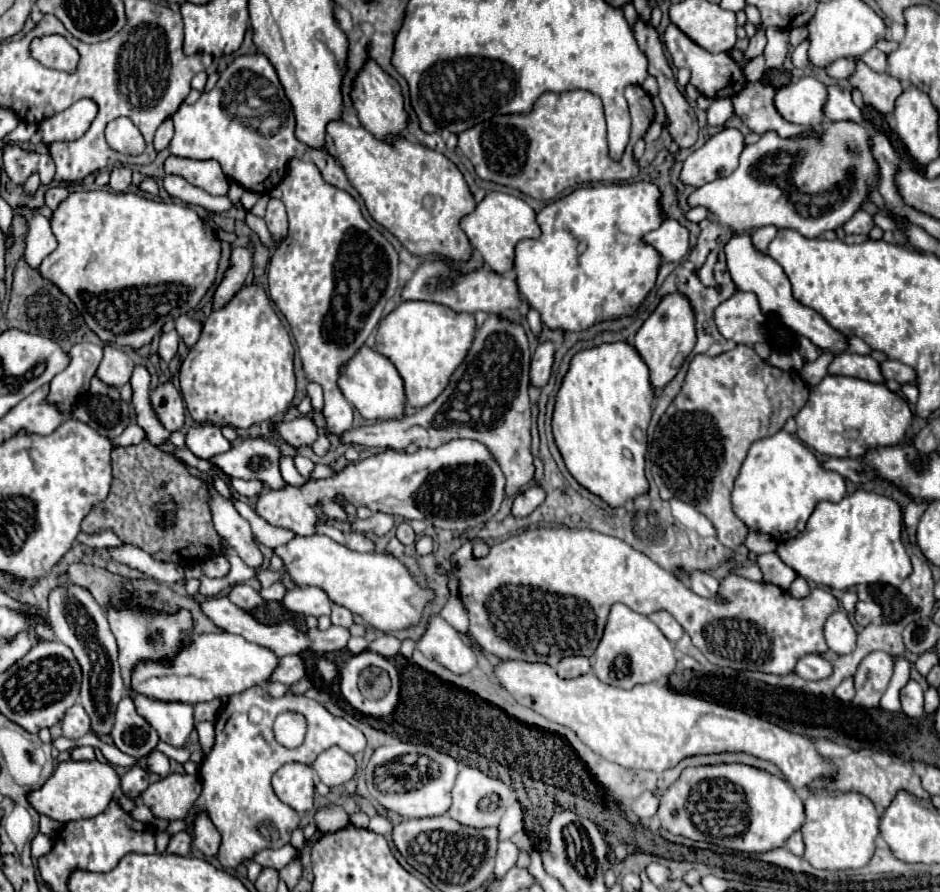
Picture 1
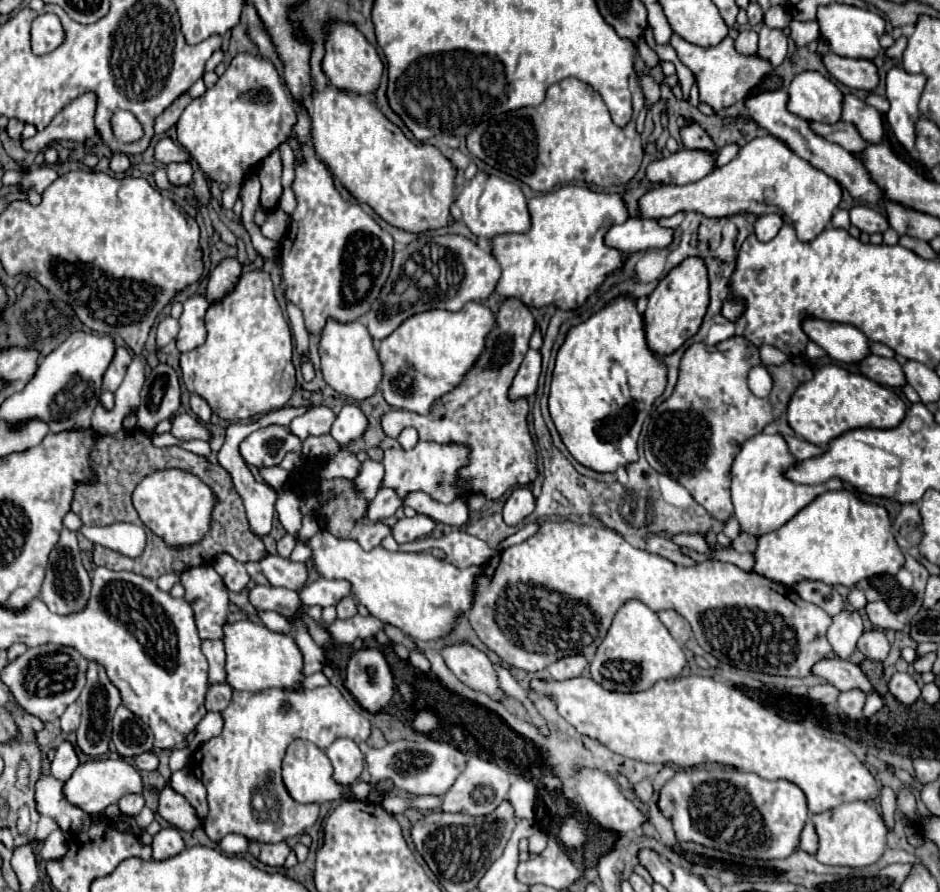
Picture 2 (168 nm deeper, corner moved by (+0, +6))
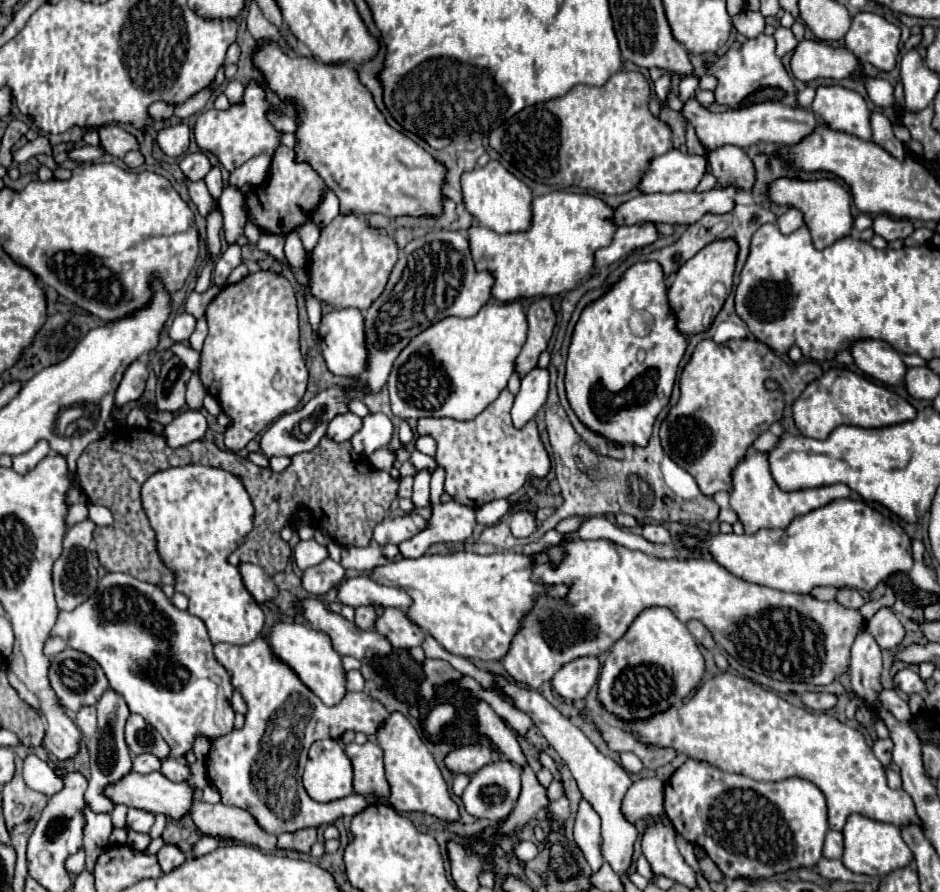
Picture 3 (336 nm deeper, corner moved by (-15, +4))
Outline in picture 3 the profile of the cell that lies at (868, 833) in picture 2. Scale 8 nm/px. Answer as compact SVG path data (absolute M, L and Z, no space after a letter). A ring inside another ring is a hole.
M852 813L842 829L844 835L844 855L842 863L852 873L864 873L864 875L886 875L898 867L904 867L912 861L912 851L900 837L900 829L890 823L882 823L876 819L868 819L864 815Z

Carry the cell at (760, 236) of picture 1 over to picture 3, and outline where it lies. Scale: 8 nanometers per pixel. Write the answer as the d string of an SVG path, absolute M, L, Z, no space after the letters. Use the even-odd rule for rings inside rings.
M788 209L784 215L778 217L778 229L784 235L790 235L792 231L796 231L802 225L804 225L804 219L802 219L802 213L798 209Z

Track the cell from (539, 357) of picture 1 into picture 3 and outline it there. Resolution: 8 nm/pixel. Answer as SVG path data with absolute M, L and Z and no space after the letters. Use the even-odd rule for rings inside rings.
M532 369L520 385L520 391L516 393L516 401L512 407L512 421L514 427L522 427L526 425L530 419L536 417L538 409L546 403L546 395L548 395L548 369Z

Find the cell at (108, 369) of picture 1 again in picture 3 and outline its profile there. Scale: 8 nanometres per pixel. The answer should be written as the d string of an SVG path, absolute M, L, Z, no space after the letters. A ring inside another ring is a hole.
M136 359L124 373L122 377L122 383L118 385L118 391L116 391L116 407L122 407L126 403L132 403L136 399L140 399L142 391L144 391L144 385L146 385L146 379L148 379L148 371L146 371L146 365L142 359Z

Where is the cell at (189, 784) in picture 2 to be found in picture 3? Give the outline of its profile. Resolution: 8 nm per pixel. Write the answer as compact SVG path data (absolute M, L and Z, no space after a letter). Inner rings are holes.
M164 759L162 761L162 775L172 779L172 781L184 781L184 779L190 779L190 769L188 765L184 765L182 761L176 761L176 759Z

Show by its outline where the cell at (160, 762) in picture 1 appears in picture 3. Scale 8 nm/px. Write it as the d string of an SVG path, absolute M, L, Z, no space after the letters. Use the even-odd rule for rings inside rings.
M144 753L144 755L138 755L134 759L134 771L138 773L152 773L152 771L160 771L160 759L156 755L150 755L150 753Z

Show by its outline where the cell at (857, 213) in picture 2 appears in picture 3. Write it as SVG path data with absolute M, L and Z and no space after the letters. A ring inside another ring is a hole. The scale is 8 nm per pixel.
M878 215L874 219L872 229L876 235L884 237L886 241L894 241L894 239L906 239L914 231L914 225L908 219L894 219L888 215Z

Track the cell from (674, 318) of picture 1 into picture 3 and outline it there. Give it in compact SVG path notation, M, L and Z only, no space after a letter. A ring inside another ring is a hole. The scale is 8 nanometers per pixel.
M732 239L714 241L678 269L674 283L668 289L668 305L676 315L676 329L680 333L696 335L696 333L704 333L706 329L710 329L714 317L718 315L718 311L724 305L724 299L718 299L712 295L712 287L716 283L722 283L726 287L726 291L730 293L732 275L736 269L736 253L738 253L738 247Z

